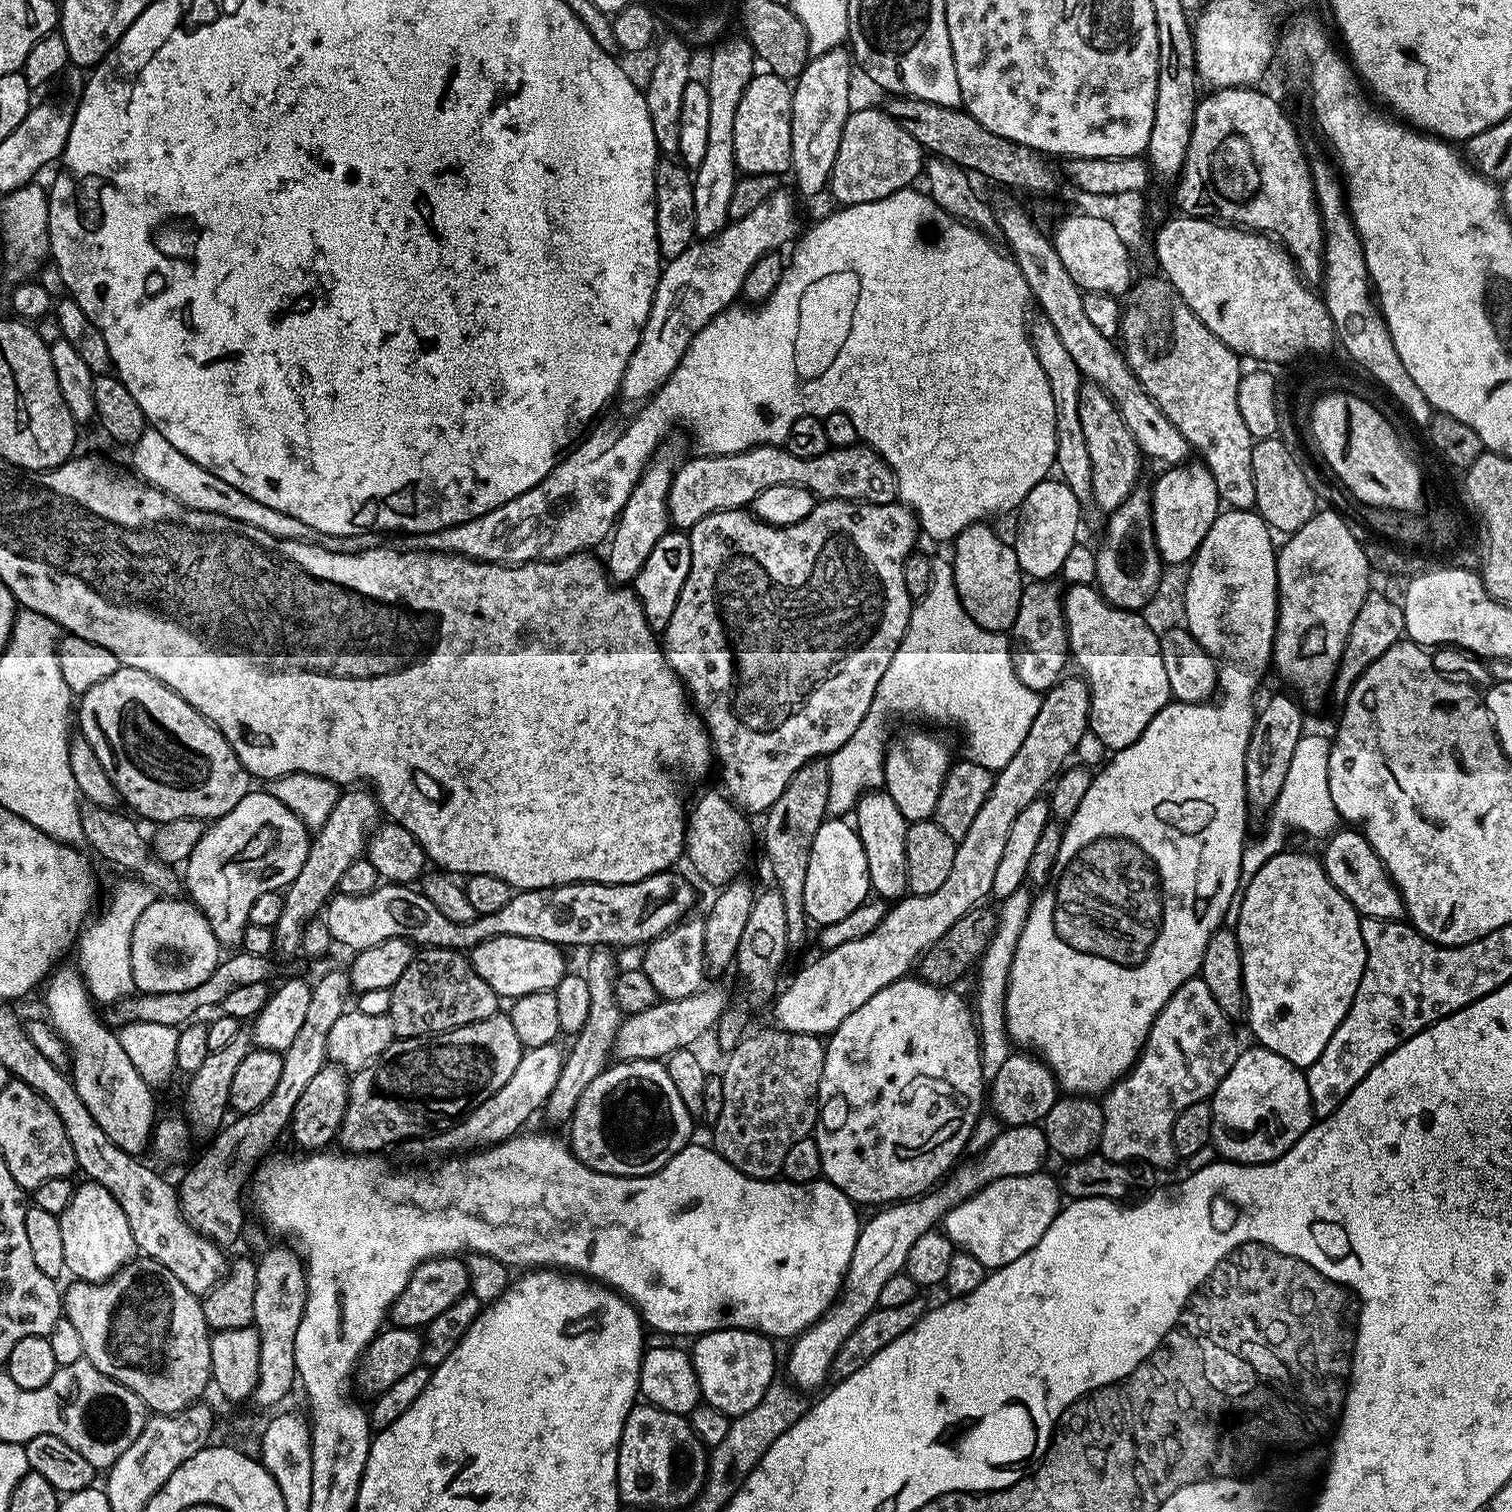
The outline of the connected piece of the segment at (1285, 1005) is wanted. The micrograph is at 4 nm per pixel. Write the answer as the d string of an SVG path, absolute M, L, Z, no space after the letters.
M1283 850L1261 866L1250 883L1244 886L1244 897L1241 902L1241 913L1238 914L1238 924L1234 931L1238 938L1238 946L1242 954L1242 982L1244 983L1244 1003L1246 1005L1246 1021L1248 1028L1257 1045L1262 1048L1274 1050L1274 1054L1282 1054L1286 1062L1290 1062L1296 1068L1307 1070L1314 1062L1318 1062L1318 1054L1326 1050L1326 1042L1334 1038L1334 1030L1338 1030L1340 1023L1346 1018L1346 1014L1352 1005L1354 994L1362 982L1362 974L1366 966L1366 946L1362 942L1362 930L1360 921L1362 919L1356 907L1345 898L1344 895L1330 882L1323 863L1312 856L1307 856L1302 850Z

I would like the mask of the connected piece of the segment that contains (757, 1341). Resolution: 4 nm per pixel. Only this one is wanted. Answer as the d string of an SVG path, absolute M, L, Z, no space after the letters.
M720 1328L716 1332L703 1333L691 1341L692 1348L690 1347L690 1355L692 1357L692 1365L694 1366L694 1374L698 1378L698 1386L700 1387L700 1394L703 1403L714 1406L718 1410L722 1410L729 1418L735 1418L740 1415L746 1414L747 1411L754 1409L754 1406L761 1402L763 1395L766 1394L767 1388L777 1379L776 1374L776 1352L772 1349L773 1341L769 1337L746 1328Z

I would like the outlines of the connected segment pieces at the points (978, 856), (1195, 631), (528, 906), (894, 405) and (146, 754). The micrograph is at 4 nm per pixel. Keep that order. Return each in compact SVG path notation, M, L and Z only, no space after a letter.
M1073 674L1067 678L1061 678L1056 685L1043 693L1040 701L1040 709L1034 717L1034 722L1030 725L1030 734L1026 734L1026 739L1022 741L1022 746L1018 746L1018 754L1006 762L1006 766L995 773L992 781L992 789L982 802L978 814L974 817L974 822L970 822L970 830L966 830L966 838L962 838L956 845L954 854L954 870L950 870L950 875L946 877L946 882L934 890L934 894L929 896L917 896L915 898L901 898L891 905L884 913L884 920L866 934L866 938L854 938L854 942L845 942L843 946L821 951L817 960L812 960L782 991L775 997L776 1005L772 1008L772 1016L775 1027L781 1028L784 1032L801 1032L811 1036L827 1037L836 1031L838 1026L862 1002L870 1002L878 990L890 986L895 980L903 980L909 975L908 972L917 967L918 961L923 957L928 949L958 922L967 912L973 908L983 905L984 899L992 896L994 886L994 870L998 870L998 862L1002 858L1002 849L1006 846L1006 838L1010 834L1010 826L1014 826L1014 818L1030 806L1041 795L1040 792L1049 787L1056 779L1058 773L1073 759L1076 747L1080 743L1084 732L1089 731L1088 707L1090 698L1088 697L1088 686L1079 675Z
M1228 508L1227 510L1221 511L1214 524L1210 526L1209 533L1202 538L1200 548L1197 549L1195 556L1193 556L1190 561L1191 568L1183 592L1183 623L1186 625L1188 633L1211 654L1213 660L1215 660L1218 665L1218 692L1219 696L1221 695L1220 701L1218 701L1218 696L1218 699L1215 702L1205 702L1202 704L1169 702L1167 706L1152 719L1150 726L1146 726L1146 730L1142 730L1140 737L1138 737L1131 746L1119 749L1119 751L1113 755L1116 757L1113 758L1112 756L1111 759L1109 759L1107 763L1093 775L1090 790L1086 790L1086 798L1082 798L1082 802L1079 803L1076 813L1063 825L1062 842L1058 846L1058 858L1052 867L1052 874L1048 877L1047 884L1043 885L1043 887L1035 893L1032 901L1032 908L1028 912L1026 924L1022 930L1022 936L1018 938L1018 950L1014 950L1014 962L1010 966L1010 978L1008 979L1006 1002L1004 1003L1006 1006L1006 1030L1008 1031L1008 1039L1017 1049L1027 1050L1029 1053L1035 1054L1039 1059L1043 1060L1044 1063L1047 1064L1049 1070L1056 1075L1057 1085L1059 1085L1065 1093L1096 1098L1101 1094L1107 1093L1108 1089L1112 1088L1116 1083L1123 1080L1124 1077L1128 1075L1128 1071L1135 1066L1136 1060L1139 1058L1140 1052L1144 1048L1146 1038L1152 1029L1152 1023L1158 1018L1158 1014L1164 1009L1166 1002L1170 1002L1170 998L1173 994L1184 985L1184 983L1193 979L1193 977L1199 973L1200 963L1204 957L1206 946L1210 942L1212 935L1215 934L1217 928L1223 925L1224 917L1228 913L1231 899L1234 898L1236 890L1241 887L1240 867L1242 866L1243 852L1246 845L1244 831L1248 828L1248 820L1250 821L1248 799L1246 798L1246 774L1244 773L1244 767L1246 766L1246 746L1250 742L1250 734L1252 733L1253 726L1256 724L1256 714L1258 711L1258 700L1256 704L1256 700L1252 695L1259 690L1260 683L1263 682L1264 675L1267 674L1268 668L1270 672L1270 665L1272 664L1272 647L1274 646L1274 638L1276 637L1276 554L1278 548L1275 543L1272 545L1272 539L1274 539L1274 533L1272 529L1268 527L1266 521L1262 519L1260 513L1246 508Z
M676 870L659 872L642 882L629 884L563 884L557 888L517 891L494 914L475 916L470 922L450 922L426 898L423 891L406 884L381 883L365 896L333 895L322 909L322 919L333 941L353 953L387 940L411 940L424 948L471 950L490 938L513 936L569 946L647 946L689 915L696 904L692 884Z
M915 187L903 188L898 190L894 194L890 194L886 198L881 200L875 200L874 202L866 202L865 204L850 204L841 207L840 212L836 212L833 216L828 216L825 220L820 220L808 233L801 235L799 239L795 241L794 247L796 249L792 252L792 261L789 259L784 265L784 273L782 278L778 282L778 286L768 296L768 299L763 301L759 305L760 308L757 312L751 312L748 308L740 308L741 306L731 306L724 309L723 312L718 313L712 321L708 323L701 330L701 332L693 335L690 346L686 350L686 354L681 358L680 364L672 373L670 378L659 388L657 392L652 393L647 400L643 401L640 413L621 430L620 436L616 436L612 440L612 444L608 444L604 449L599 452L598 449L584 448L585 446L577 446L568 453L567 456L561 459L560 463L556 465L555 470L546 478L542 478L542 482L538 486L534 486L530 490L526 490L526 494L518 494L518 498L514 498L510 502L506 502L502 506L498 506L494 510L490 510L486 514L482 514L478 518L474 518L470 522L465 524L459 524L453 528L444 528L440 532L433 532L427 537L427 547L432 550L439 550L441 552L451 552L457 556L467 556L469 560L485 560L488 564L528 564L532 560L559 560L561 556L571 556L574 552L581 550L591 549L591 544L596 544L607 541L613 528L616 527L616 522L620 518L620 511L626 506L626 502L630 498L630 494L634 490L634 486L640 480L640 476L644 472L644 468L647 466L648 461L651 460L652 455L656 453L656 448L660 445L661 440L665 439L673 431L672 428L675 424L681 424L690 435L696 439L696 444L701 453L705 456L729 456L730 454L738 454L739 452L745 452L751 448L763 448L765 446L780 446L785 443L790 434L790 426L794 426L794 422L798 422L798 418L803 416L819 416L821 418L830 416L835 412L841 410L853 410L854 419L856 422L856 434L857 437L865 445L871 447L872 451L876 452L882 457L885 462L890 466L890 470L894 474L896 479L896 494L899 503L903 504L905 508L911 508L918 525L919 531L924 532L932 540L948 540L948 542L955 541L956 537L960 535L960 531L964 528L968 528L971 524L983 521L984 516L996 516L999 512L1011 512L1015 513L1019 509L1023 500L1026 498L1030 490L1034 489L1036 483L1041 483L1044 480L1049 479L1050 473L1053 471L1055 460L1055 422L1054 422L1054 401L1050 392L1050 385L1047 382L1046 374L1043 373L1042 366L1039 365L1038 358L1035 357L1034 350L1031 348L1031 342L1029 340L1029 321L1030 311L1028 312L1028 304L1033 303L1030 290L1026 286L1026 278L1022 278L1022 270L1018 270L1015 260L1011 255L999 252L995 248L993 241L984 233L979 232L973 225L965 224L962 220L956 220L946 210L942 210L934 201L932 197L925 194L923 191L916 192Z
M121 666L114 674L110 674L110 678L98 682L98 686L90 686L90 690L79 697L78 716L79 712L79 735L84 736L90 746L94 746L94 754L98 754L102 770L110 774L110 782L114 782L121 801L125 805L128 803L137 817L156 820L157 825L178 818L211 822L234 810L234 806L238 806L238 802L242 802L242 798L250 791L248 772L242 766L238 754L234 754L228 739L205 716L198 714L190 702L142 670Z

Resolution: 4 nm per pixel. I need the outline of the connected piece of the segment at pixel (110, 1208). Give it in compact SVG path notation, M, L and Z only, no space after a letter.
M91 1182L81 1183L77 1187L72 1204L60 1215L62 1226L62 1247L66 1253L66 1269L73 1272L76 1280L88 1280L92 1284L99 1284L101 1280L108 1280L120 1268L125 1268L137 1255L138 1249L134 1242L134 1234L130 1234L130 1222L126 1222L126 1214L122 1214L122 1206L101 1184Z

